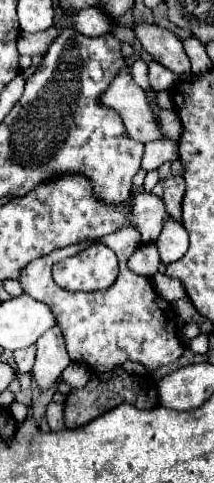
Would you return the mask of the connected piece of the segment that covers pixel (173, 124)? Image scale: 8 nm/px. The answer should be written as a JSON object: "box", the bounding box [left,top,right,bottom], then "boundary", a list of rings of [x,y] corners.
{"box":[148,93,182,141],"boundary":[[[148,93],[148,101],[150,101],[150,105],[154,107],[154,113],[158,115],[158,121],[162,123],[162,129],[166,131],[166,137],[178,141],[180,135],[182,135],[182,123],[180,123],[180,119],[174,115],[174,111],[160,109],[160,107],[154,103],[154,93]]]}

